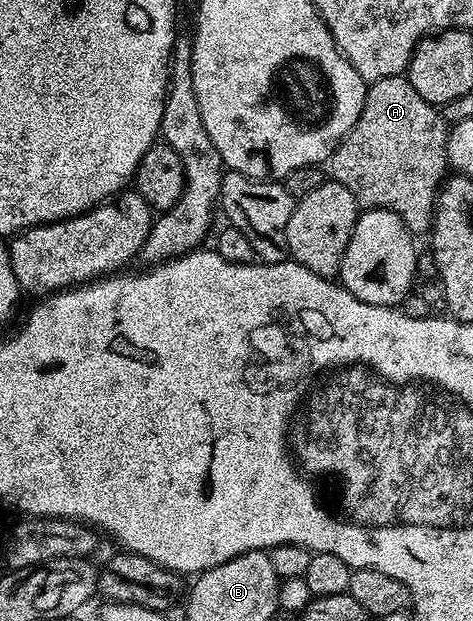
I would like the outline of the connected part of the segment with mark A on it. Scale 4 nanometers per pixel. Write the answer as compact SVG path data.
M405 76L376 80L366 87L364 108L356 124L328 159L329 177L348 188L359 207L396 212L411 234L425 235L434 225L434 204L438 200L438 191L448 177L447 133L448 124L442 119L439 107L428 104L428 100L424 100L424 96L412 88Z

